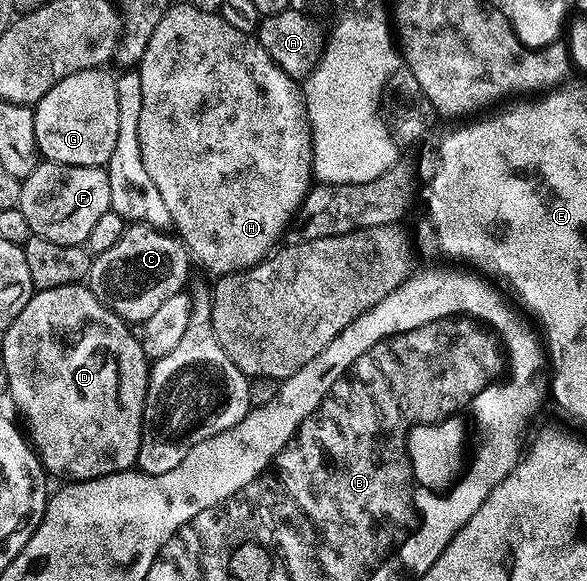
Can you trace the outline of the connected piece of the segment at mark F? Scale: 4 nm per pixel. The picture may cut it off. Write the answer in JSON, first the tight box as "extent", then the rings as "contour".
{"extent":[19,162,112,246],"contour":[[[41,162],[20,185],[19,208],[30,222],[32,235],[50,238],[62,246],[83,245],[98,218],[112,207],[110,178],[103,167]]]}

